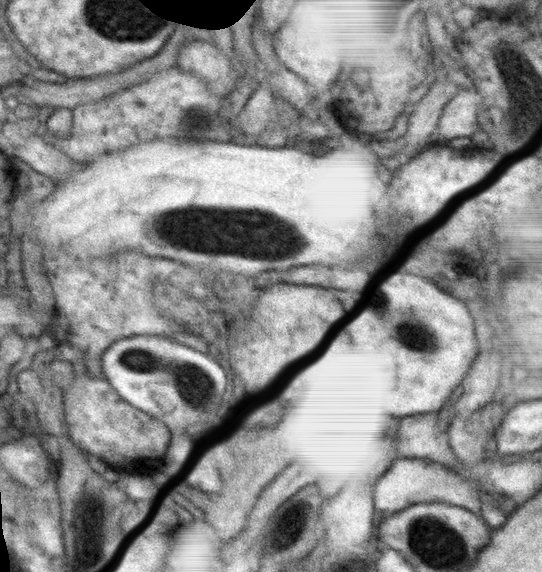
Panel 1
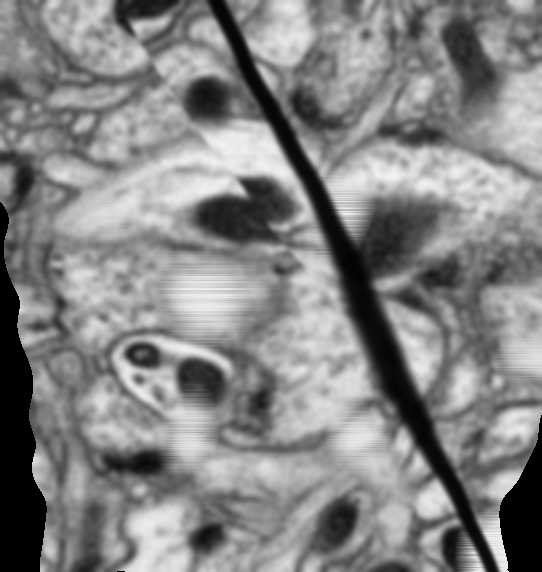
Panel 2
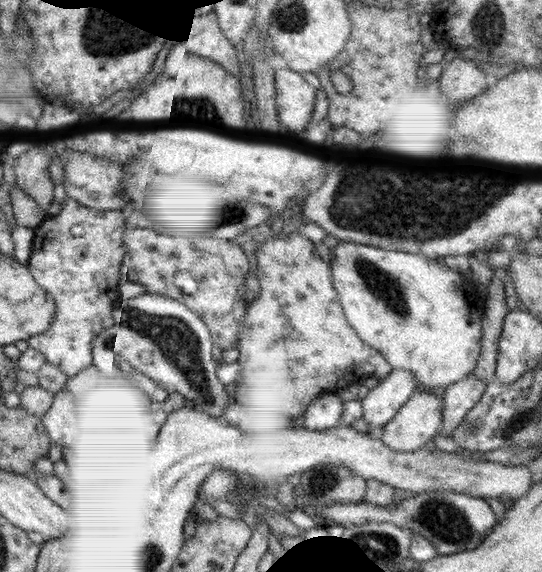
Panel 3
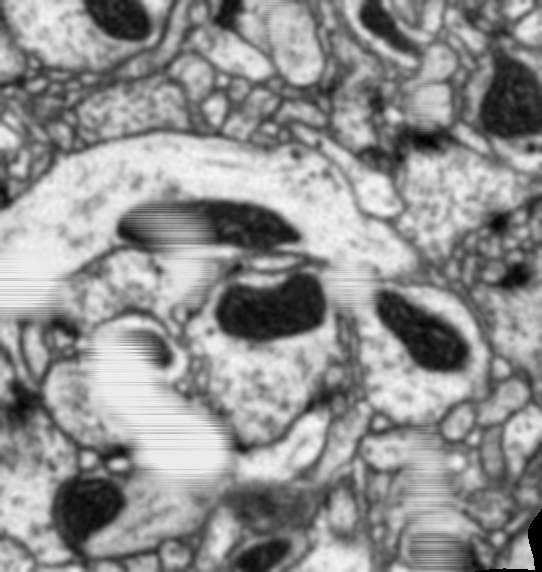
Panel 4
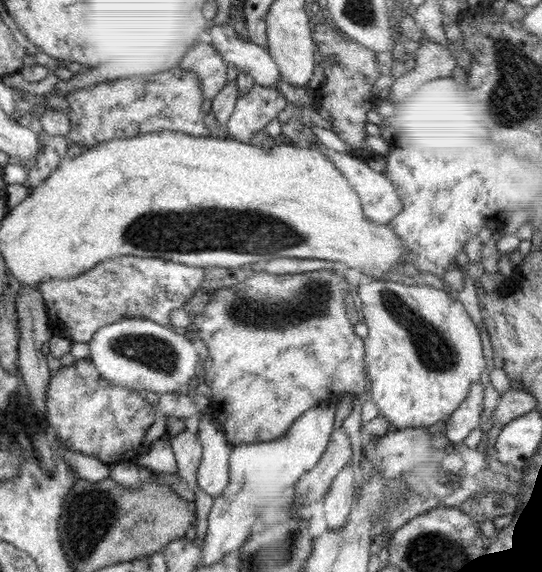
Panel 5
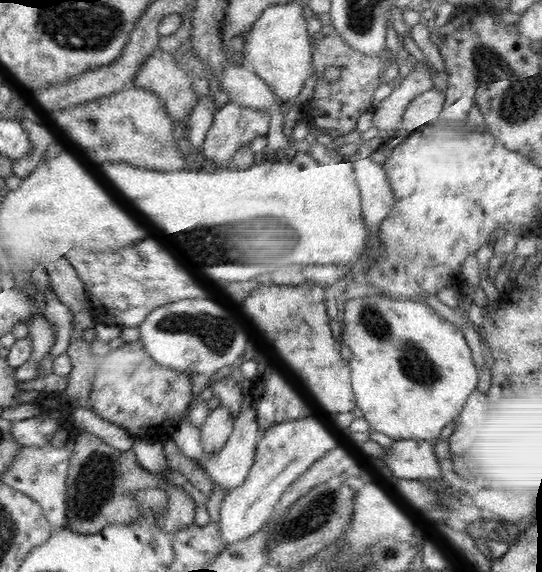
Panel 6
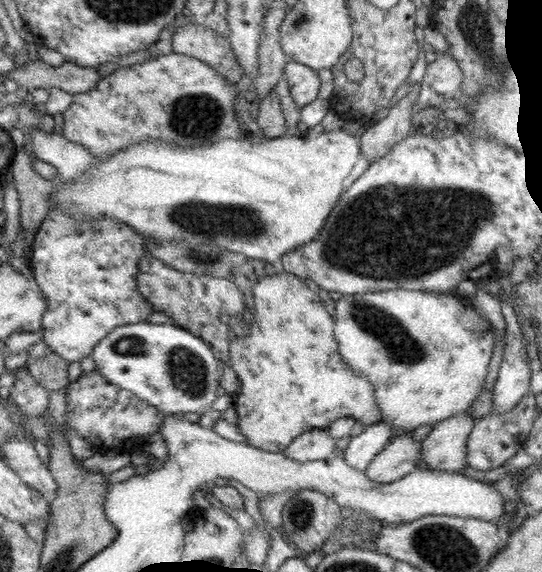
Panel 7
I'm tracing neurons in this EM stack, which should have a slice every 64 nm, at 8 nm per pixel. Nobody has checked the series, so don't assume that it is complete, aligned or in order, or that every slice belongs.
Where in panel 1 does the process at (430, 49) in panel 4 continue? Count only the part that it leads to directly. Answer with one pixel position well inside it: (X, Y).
(428, 113)

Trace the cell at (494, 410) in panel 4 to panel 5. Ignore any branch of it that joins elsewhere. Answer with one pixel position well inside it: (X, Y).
(515, 403)

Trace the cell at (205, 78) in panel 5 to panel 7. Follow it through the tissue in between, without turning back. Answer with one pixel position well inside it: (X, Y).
(199, 41)

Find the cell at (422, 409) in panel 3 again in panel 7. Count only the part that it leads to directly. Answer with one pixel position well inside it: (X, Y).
(398, 460)

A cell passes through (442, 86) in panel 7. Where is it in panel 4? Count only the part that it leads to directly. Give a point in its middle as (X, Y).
(435, 101)

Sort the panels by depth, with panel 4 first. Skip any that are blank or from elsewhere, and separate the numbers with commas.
4, 5, 6, 1, 2, 7, 3

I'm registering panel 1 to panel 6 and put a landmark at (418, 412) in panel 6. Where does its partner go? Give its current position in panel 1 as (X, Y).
(418, 385)

